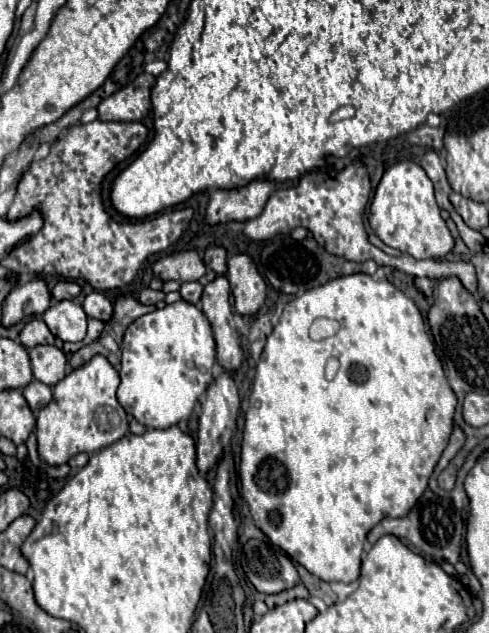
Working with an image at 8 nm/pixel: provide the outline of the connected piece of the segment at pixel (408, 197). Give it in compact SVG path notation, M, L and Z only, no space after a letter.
M411 160L397 162L395 166L385 170L385 174L375 190L373 202L370 203L367 220L371 230L387 246L407 252L417 260L443 258L455 246L455 240L453 240L445 220L441 218L441 210L435 202L433 182L425 174L425 170Z

